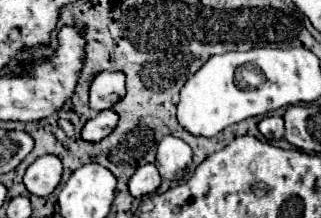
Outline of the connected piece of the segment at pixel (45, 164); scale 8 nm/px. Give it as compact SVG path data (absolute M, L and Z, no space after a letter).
M56 155L38 157L24 175L24 185L32 195L48 197L54 193L62 177L62 163Z

